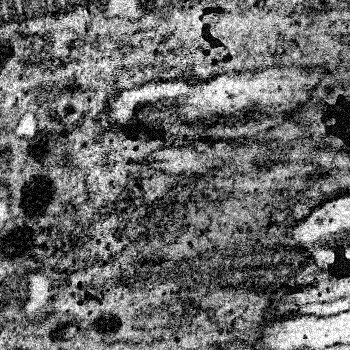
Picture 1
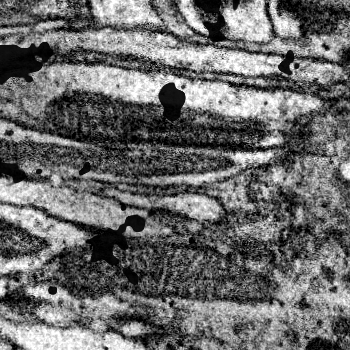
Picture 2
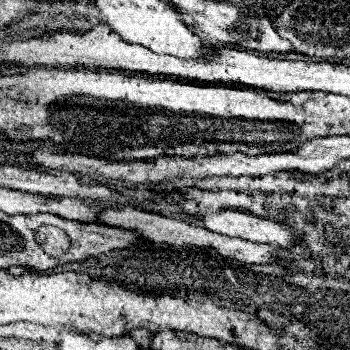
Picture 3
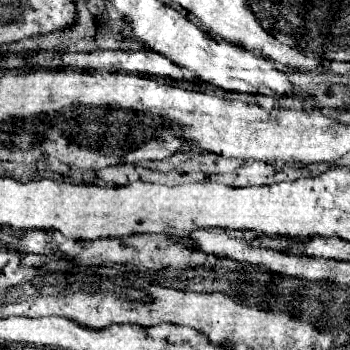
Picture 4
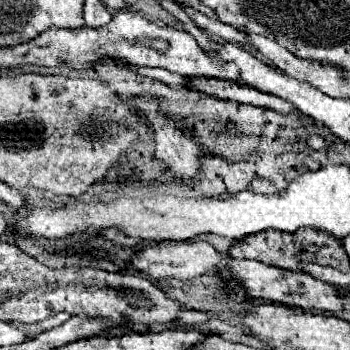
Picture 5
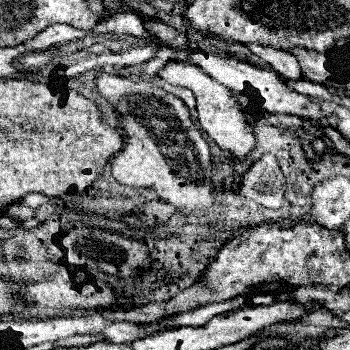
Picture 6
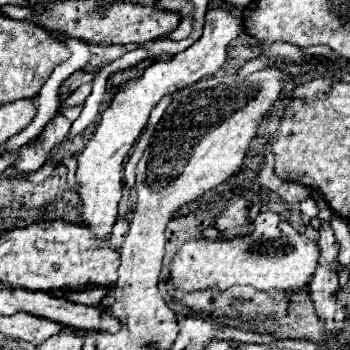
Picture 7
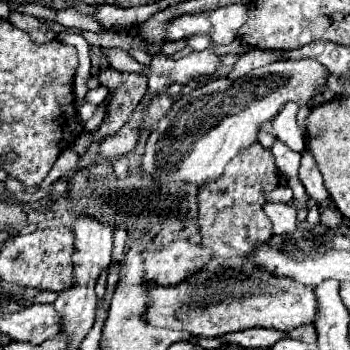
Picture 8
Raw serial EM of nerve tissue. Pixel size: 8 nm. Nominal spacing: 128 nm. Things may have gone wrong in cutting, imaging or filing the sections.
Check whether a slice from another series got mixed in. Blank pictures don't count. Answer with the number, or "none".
none

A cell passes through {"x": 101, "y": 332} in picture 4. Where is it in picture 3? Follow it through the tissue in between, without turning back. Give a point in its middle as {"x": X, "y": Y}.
{"x": 144, "y": 338}

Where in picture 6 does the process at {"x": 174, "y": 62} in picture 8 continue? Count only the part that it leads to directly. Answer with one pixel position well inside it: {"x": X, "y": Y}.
{"x": 219, "y": 113}

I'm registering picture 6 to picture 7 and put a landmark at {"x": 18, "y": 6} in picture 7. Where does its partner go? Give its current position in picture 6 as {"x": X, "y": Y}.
{"x": 331, "y": 6}

